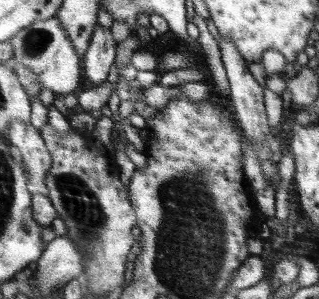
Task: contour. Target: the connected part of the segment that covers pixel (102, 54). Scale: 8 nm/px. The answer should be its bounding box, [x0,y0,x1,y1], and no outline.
[82,25,117,88]

